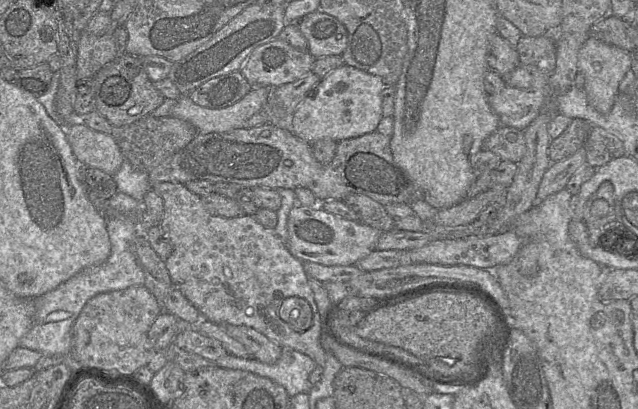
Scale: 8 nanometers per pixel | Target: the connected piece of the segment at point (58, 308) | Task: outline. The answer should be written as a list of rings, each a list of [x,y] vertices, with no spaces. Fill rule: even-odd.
[[[122,216],[107,217],[106,229],[111,243],[108,259],[100,265],[82,270],[55,290],[35,298],[34,325],[20,339],[19,347],[37,351],[42,355],[69,355],[74,364],[80,364],[72,355],[72,329],[86,303],[100,293],[144,285],[143,269],[133,253],[134,238],[141,229],[133,221]]]

